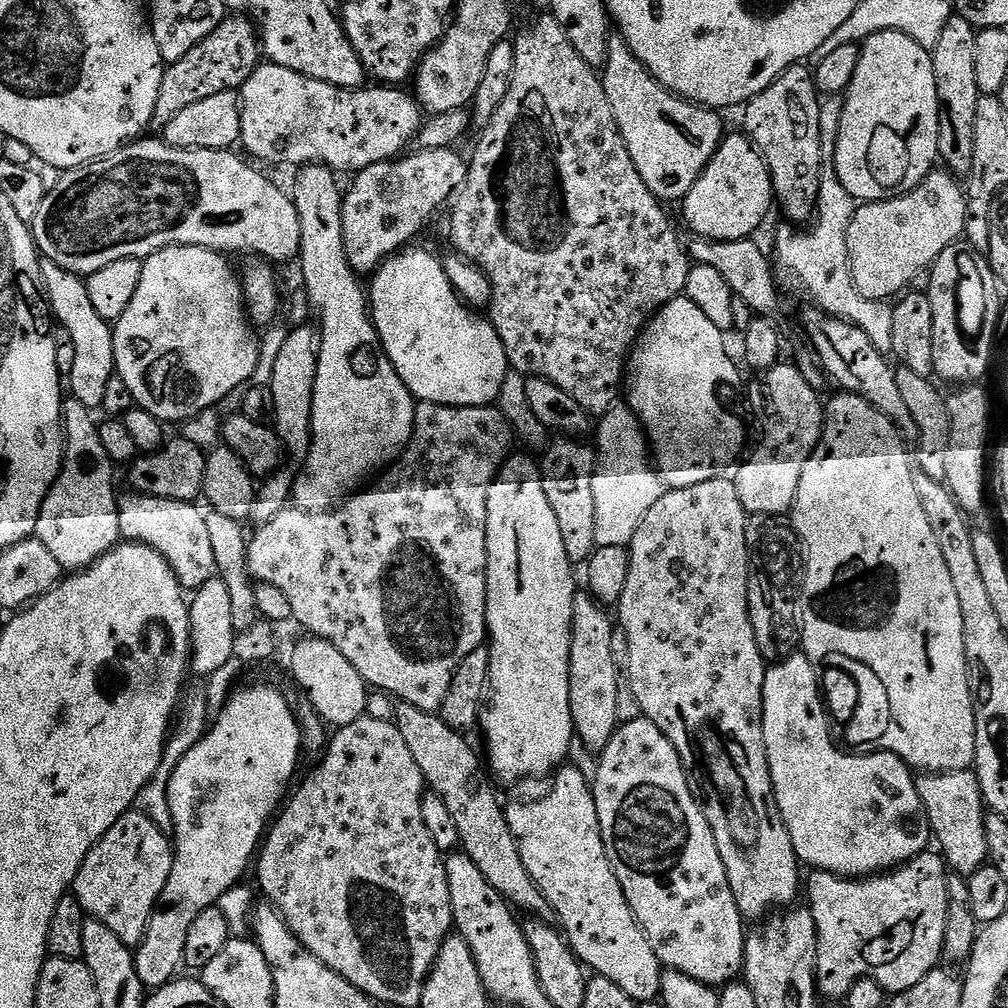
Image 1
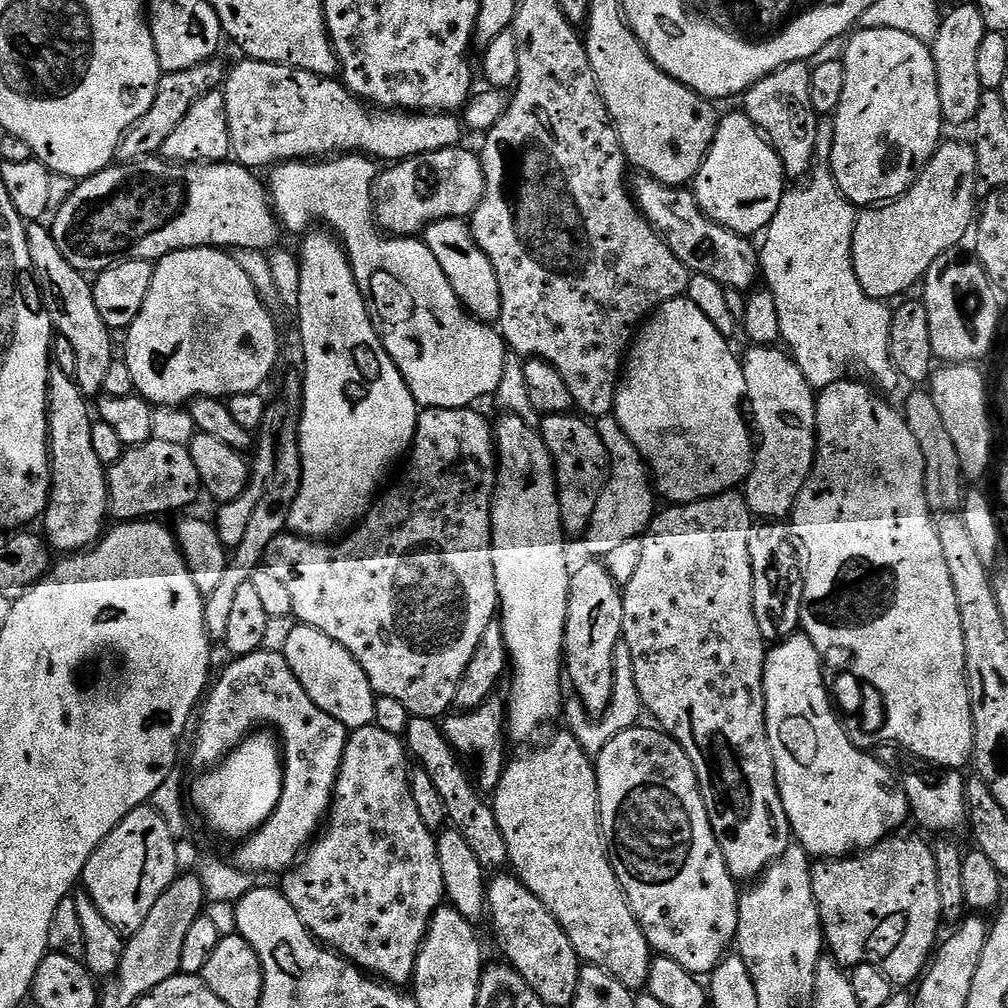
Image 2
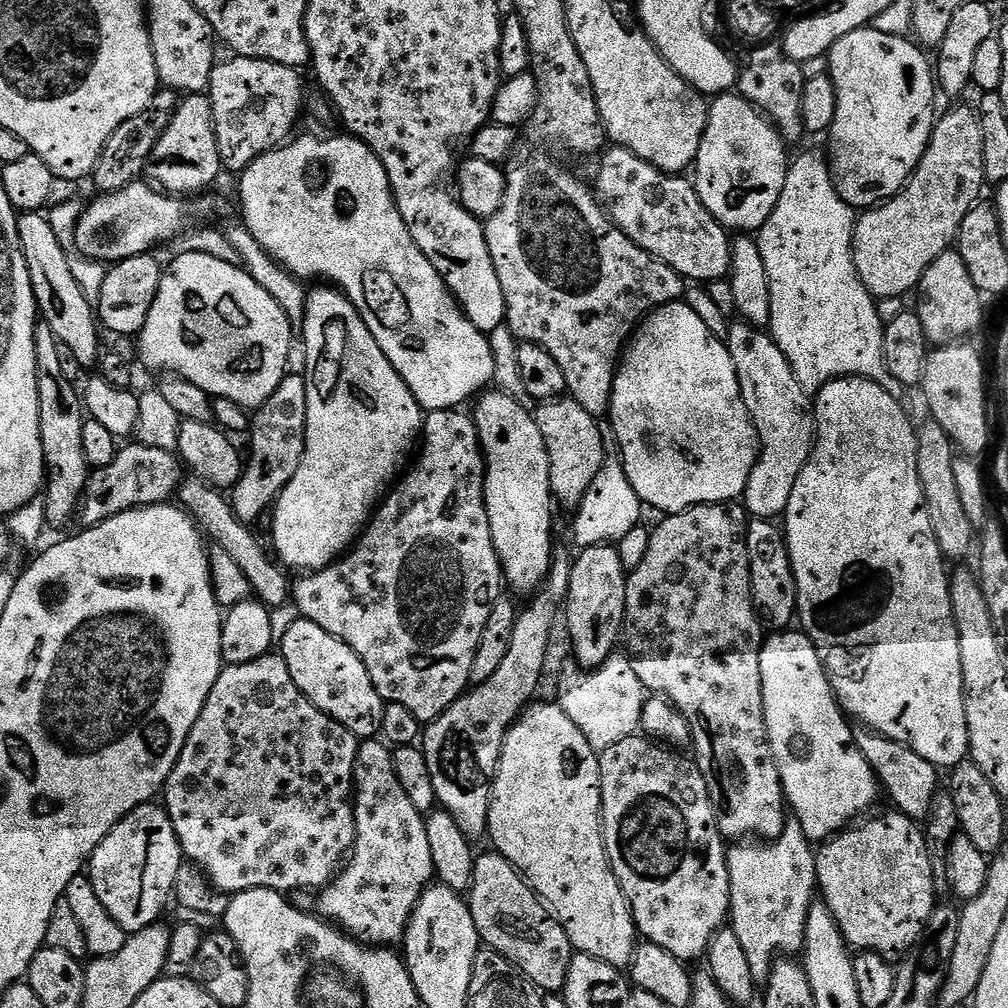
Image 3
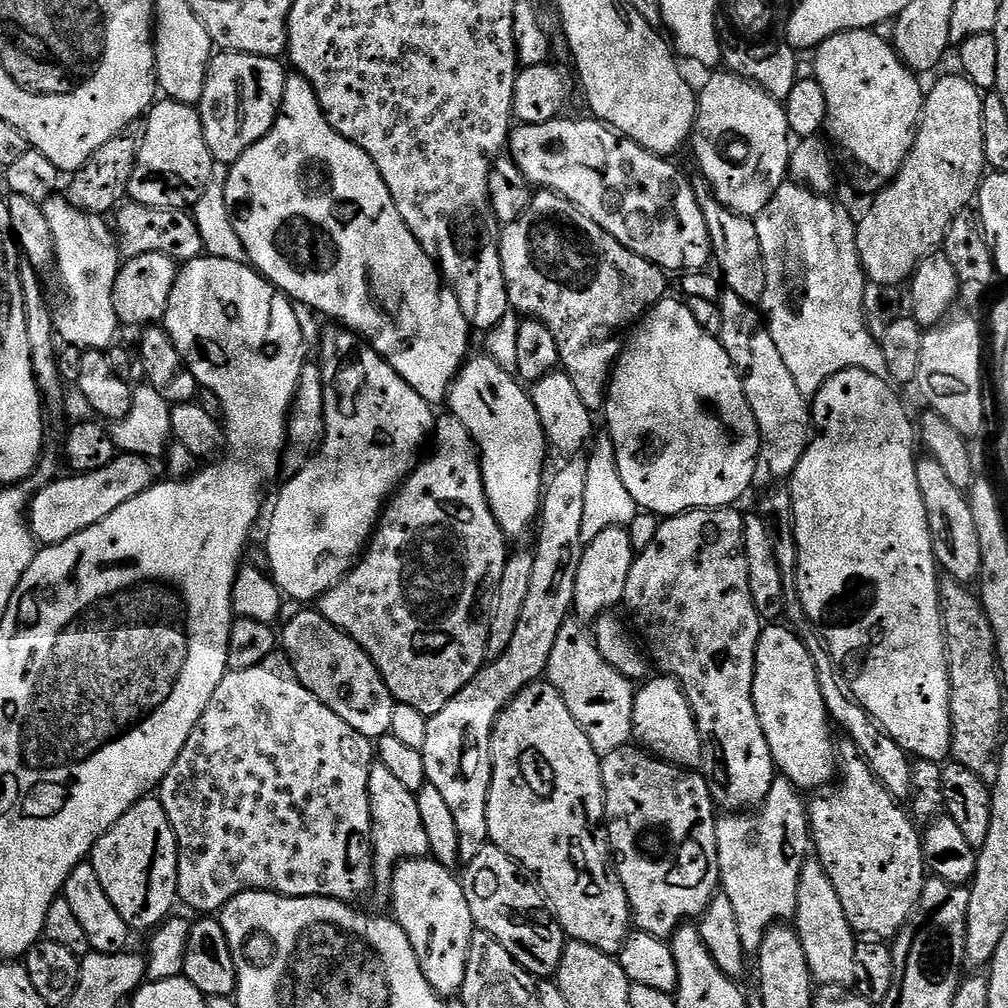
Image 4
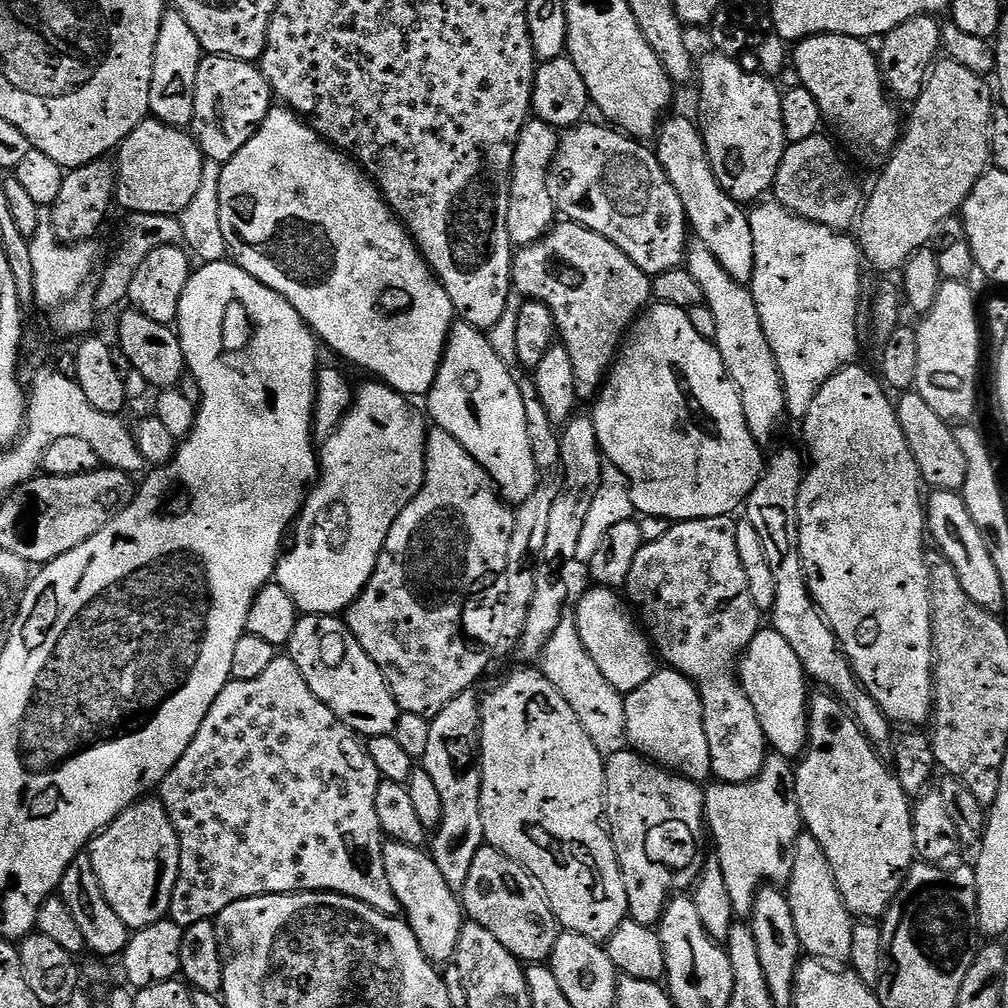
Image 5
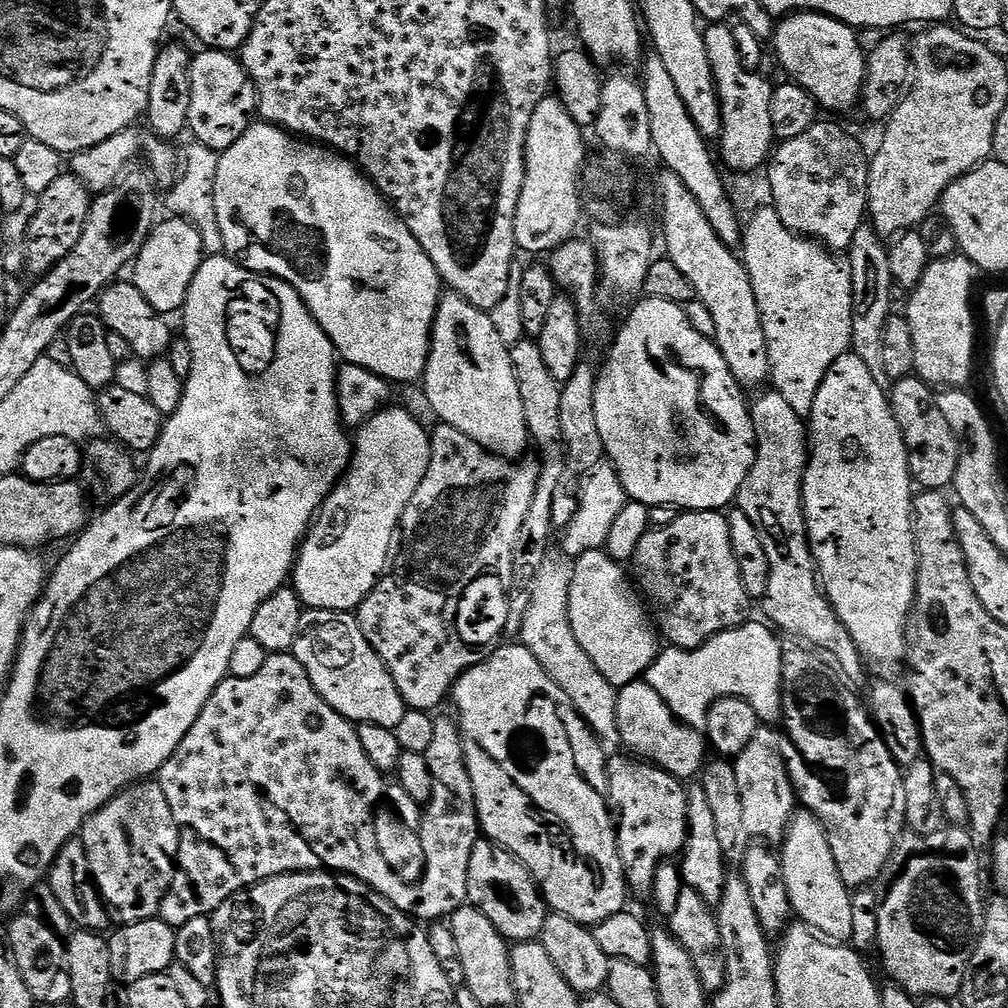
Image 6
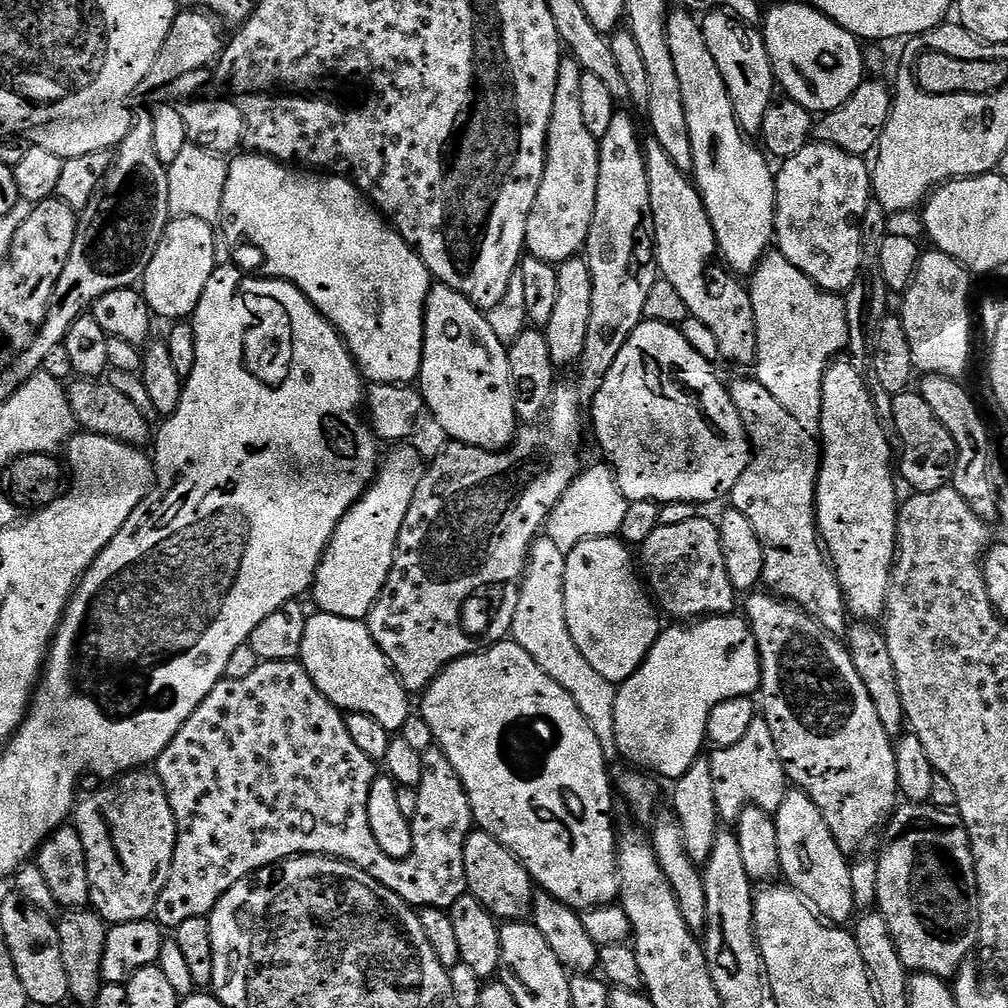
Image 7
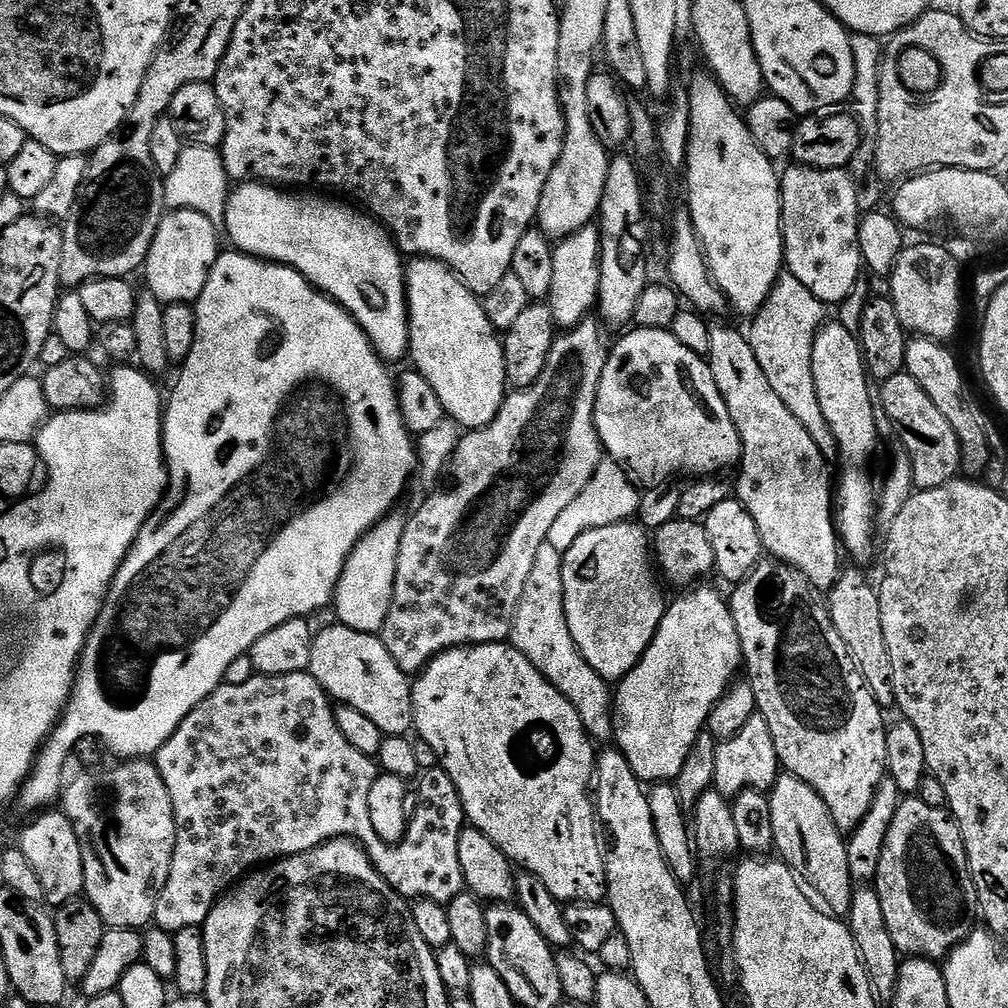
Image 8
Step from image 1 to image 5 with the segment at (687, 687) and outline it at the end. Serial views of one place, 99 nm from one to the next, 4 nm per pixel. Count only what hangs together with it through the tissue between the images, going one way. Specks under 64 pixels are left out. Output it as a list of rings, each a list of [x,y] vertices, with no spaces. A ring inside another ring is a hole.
[[[715,516],[714,518],[702,518],[701,520],[682,520],[673,523],[670,530],[666,530],[663,538],[658,542],[644,543],[638,550],[638,558],[634,558],[634,566],[630,566],[630,574],[626,585],[626,596],[631,607],[638,613],[643,627],[646,629],[659,659],[664,660],[669,669],[681,672],[683,676],[695,682],[700,689],[700,710],[702,713],[702,740],[706,745],[706,760],[712,763],[712,772],[717,781],[739,782],[753,780],[760,773],[766,757],[770,752],[768,739],[764,736],[762,722],[756,713],[754,702],[746,694],[744,685],[738,679],[738,665],[743,657],[745,648],[756,637],[762,627],[762,613],[758,606],[754,606],[754,598],[750,598],[750,582],[746,578],[746,569],[742,567],[742,558],[738,558],[738,538],[736,537],[736,520],[732,516]]]

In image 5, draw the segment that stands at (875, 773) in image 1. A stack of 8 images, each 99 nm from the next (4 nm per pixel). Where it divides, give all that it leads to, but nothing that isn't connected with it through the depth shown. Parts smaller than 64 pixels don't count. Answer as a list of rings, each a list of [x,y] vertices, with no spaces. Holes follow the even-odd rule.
[[[771,626],[761,627],[756,637],[750,642],[750,646],[745,648],[743,657],[738,665],[738,679],[744,685],[746,694],[750,702],[754,702],[758,718],[762,722],[762,730],[765,738],[768,739],[773,753],[796,758],[808,747],[808,702],[810,699],[810,681],[804,675],[802,662],[798,662],[798,654],[794,654],[794,649],[782,634],[778,634]]]

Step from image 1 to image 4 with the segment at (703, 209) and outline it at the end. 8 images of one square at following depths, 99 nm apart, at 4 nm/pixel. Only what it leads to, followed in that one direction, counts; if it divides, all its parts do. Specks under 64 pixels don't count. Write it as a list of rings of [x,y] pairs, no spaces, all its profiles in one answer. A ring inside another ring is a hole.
[[[727,70],[717,71],[704,84],[704,89],[701,87],[698,92],[698,99],[696,101],[696,127],[692,130],[692,139],[690,141],[690,148],[696,151],[696,160],[700,163],[700,172],[703,183],[707,184],[712,190],[713,196],[718,198],[718,202],[722,202],[722,206],[726,206],[734,214],[739,216],[747,216],[755,218],[758,213],[774,198],[774,194],[780,187],[782,187],[789,179],[788,163],[792,157],[792,150],[794,147],[793,141],[790,139],[788,131],[788,119],[786,118],[786,110],[781,101],[774,99],[770,94],[766,94],[766,90],[762,90],[757,84],[751,84],[750,81],[744,80],[740,76],[735,76],[733,72]]]

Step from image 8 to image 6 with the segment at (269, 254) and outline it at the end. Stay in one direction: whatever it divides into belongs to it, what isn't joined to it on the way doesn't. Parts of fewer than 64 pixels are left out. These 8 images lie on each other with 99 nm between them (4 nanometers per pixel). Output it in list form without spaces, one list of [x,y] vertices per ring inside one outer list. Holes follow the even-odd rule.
[[[253,122],[246,134],[242,134],[242,138],[234,142],[234,146],[220,153],[218,174],[214,178],[214,214],[218,214],[218,230],[222,230],[224,252],[246,270],[259,272],[263,277],[275,276],[278,280],[285,280],[304,299],[304,305],[312,311],[312,316],[330,338],[341,361],[362,366],[389,382],[419,381],[423,377],[424,368],[428,365],[428,350],[432,347],[432,324],[436,320],[436,311],[440,305],[442,281],[434,262],[430,262],[426,250],[422,250],[418,240],[410,234],[400,215],[351,159],[319,143],[297,138],[274,124]]]

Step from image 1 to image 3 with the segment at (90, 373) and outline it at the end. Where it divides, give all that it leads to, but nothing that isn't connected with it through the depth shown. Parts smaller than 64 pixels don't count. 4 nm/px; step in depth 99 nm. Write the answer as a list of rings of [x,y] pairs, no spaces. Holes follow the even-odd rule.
[[[43,211],[25,212],[16,221],[18,238],[26,266],[30,270],[30,282],[36,295],[36,307],[43,323],[54,330],[60,343],[70,346],[74,358],[78,358],[81,369],[95,365],[100,360],[101,325],[98,323],[98,312],[93,301],[83,293],[81,286],[74,278],[73,261],[64,253],[65,241],[51,226],[49,217]]]

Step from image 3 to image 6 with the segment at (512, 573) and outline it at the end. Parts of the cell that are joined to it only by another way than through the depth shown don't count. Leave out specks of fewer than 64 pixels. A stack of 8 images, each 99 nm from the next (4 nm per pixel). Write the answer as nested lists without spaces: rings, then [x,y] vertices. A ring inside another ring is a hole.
[[[462,296],[440,297],[423,384],[424,396],[439,423],[462,430],[466,438],[503,460],[519,461],[520,455],[530,448],[522,394],[518,394],[518,378],[514,378],[509,345],[498,338],[491,315]]]

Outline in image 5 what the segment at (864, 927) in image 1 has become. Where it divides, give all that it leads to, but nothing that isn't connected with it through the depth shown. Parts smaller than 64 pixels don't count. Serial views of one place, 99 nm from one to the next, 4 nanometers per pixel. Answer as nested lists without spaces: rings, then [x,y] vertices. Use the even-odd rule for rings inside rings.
[[[820,690],[820,693],[813,695],[808,702],[808,747],[804,749],[795,765],[796,770],[796,797],[798,798],[798,810],[803,827],[807,835],[818,838],[818,846],[826,853],[826,862],[830,862],[830,870],[834,870],[834,882],[838,882],[838,894],[842,894],[842,902],[852,913],[853,917],[863,918],[865,921],[872,922],[877,918],[883,917],[891,909],[896,895],[900,893],[900,888],[904,884],[904,878],[908,874],[909,868],[912,867],[917,859],[916,847],[914,846],[914,826],[912,825],[913,801],[902,790],[895,772],[886,763],[881,753],[868,740],[868,736],[860,729],[860,724],[855,716],[848,711],[847,707],[837,697],[833,696],[827,690]]]

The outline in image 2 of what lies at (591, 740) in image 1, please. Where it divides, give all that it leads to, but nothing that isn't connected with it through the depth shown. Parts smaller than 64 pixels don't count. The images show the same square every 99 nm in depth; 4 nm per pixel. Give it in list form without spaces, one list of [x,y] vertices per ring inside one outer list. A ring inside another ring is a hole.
[[[585,559],[585,564],[575,565],[574,571],[568,578],[568,605],[566,606],[566,630],[564,631],[564,662],[563,667],[566,669],[566,680],[572,683],[572,688],[576,691],[576,696],[580,699],[579,707],[583,709],[589,717],[599,718],[603,716],[604,711],[610,706],[612,697],[612,686],[614,682],[614,650],[622,643],[622,618],[624,617],[624,593],[621,585],[618,585],[610,578],[610,572],[599,559]]]

